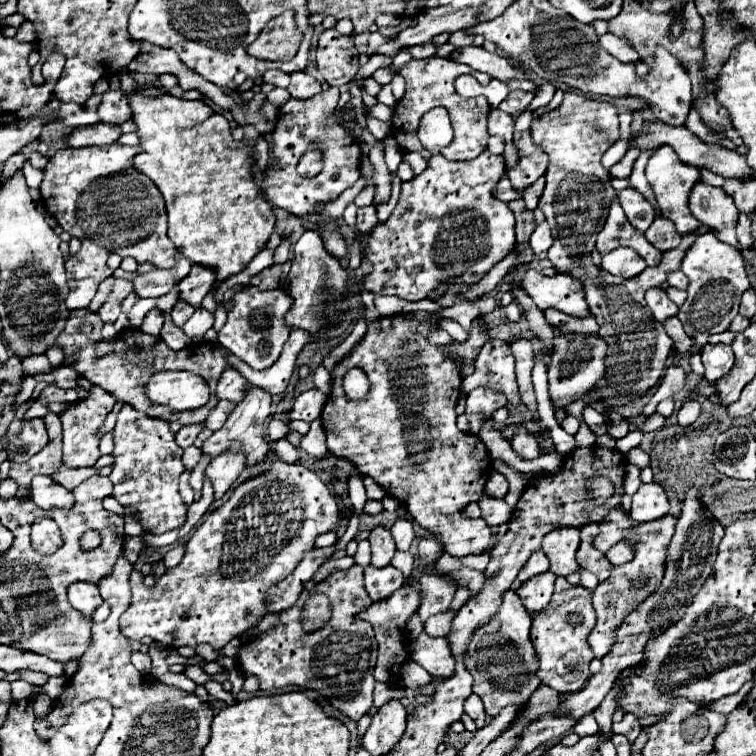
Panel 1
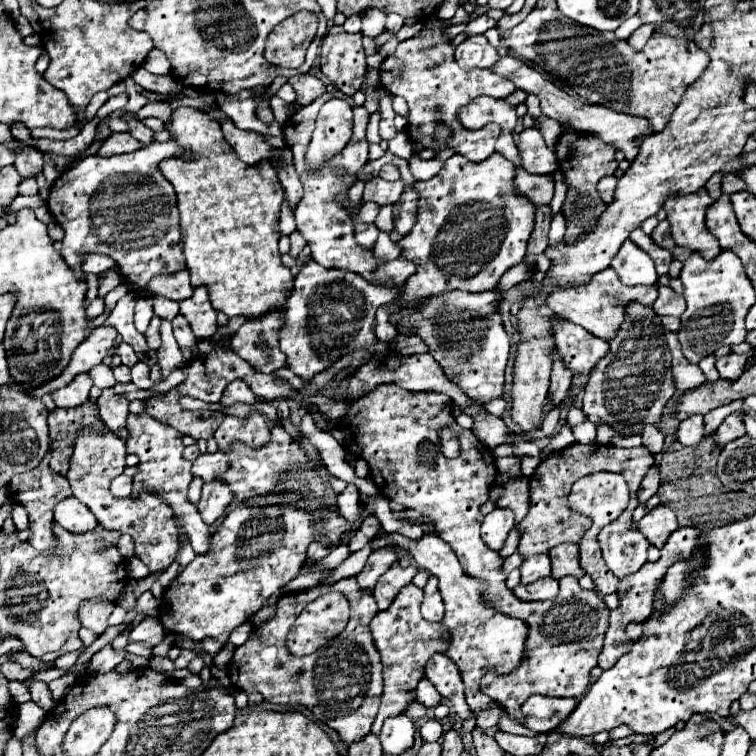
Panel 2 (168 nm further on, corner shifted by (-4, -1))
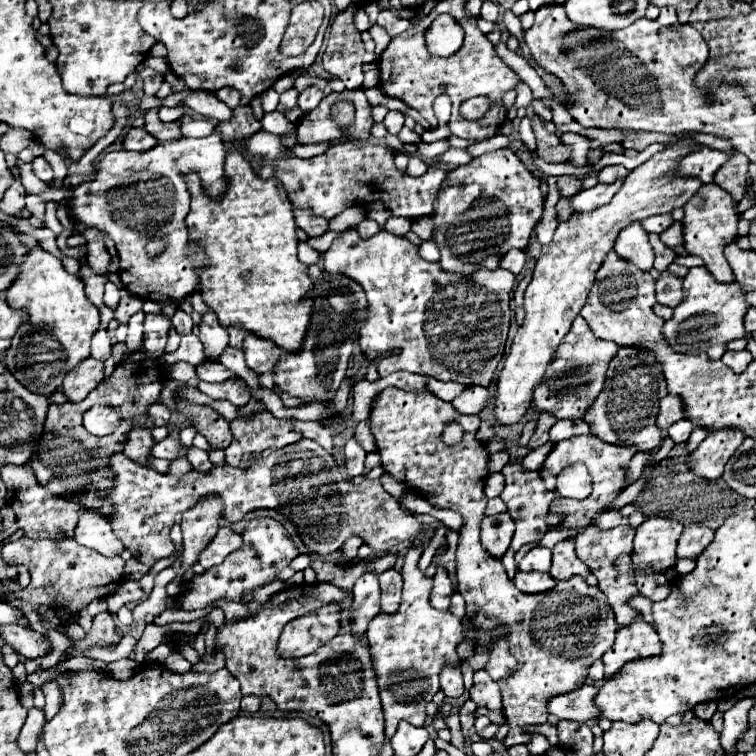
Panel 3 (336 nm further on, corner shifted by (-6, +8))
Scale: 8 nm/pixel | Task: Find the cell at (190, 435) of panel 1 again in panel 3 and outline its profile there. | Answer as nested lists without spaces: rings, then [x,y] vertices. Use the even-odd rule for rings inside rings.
[[[190,446],[190,448],[188,448],[186,458],[190,460],[190,464],[192,464],[198,472],[206,472],[208,468],[212,468],[212,462],[208,460],[208,452],[206,452],[206,450],[200,450],[200,448],[196,448],[196,446]]]

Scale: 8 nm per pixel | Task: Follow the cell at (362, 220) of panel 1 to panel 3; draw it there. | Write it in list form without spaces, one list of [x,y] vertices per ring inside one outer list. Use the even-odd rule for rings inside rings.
[[[366,216],[366,218],[358,224],[358,228],[356,228],[356,230],[360,232],[360,236],[362,236],[362,238],[370,238],[370,236],[374,236],[374,234],[380,230],[380,226],[378,226],[372,218],[368,218],[368,216]]]

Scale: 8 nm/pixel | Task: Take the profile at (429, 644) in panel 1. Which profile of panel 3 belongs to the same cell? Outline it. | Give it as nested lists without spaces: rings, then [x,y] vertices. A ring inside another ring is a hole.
[[[446,664],[440,670],[440,688],[448,698],[460,698],[464,694],[464,684],[462,684],[462,672],[454,664]]]

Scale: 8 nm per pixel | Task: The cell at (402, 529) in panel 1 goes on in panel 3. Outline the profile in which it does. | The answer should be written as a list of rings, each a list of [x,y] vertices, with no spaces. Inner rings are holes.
[[[422,542],[414,544],[404,556],[404,566],[402,566],[404,588],[398,612],[394,614],[380,612],[370,620],[366,632],[370,642],[370,654],[374,660],[374,670],[378,674],[384,726],[386,726],[384,732],[388,738],[394,736],[396,724],[400,720],[406,720],[414,726],[424,724],[426,710],[422,694],[440,690],[438,672],[446,662],[460,664],[460,658],[456,656],[456,644],[464,638],[460,618],[456,618],[452,612],[434,610],[430,606],[428,596],[432,590],[432,580],[418,570],[420,554],[422,554]]]

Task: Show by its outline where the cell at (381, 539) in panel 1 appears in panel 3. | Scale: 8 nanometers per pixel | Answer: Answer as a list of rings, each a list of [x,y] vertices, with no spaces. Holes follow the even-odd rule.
[[[364,572],[354,588],[354,606],[352,606],[352,632],[364,634],[368,620],[380,612],[380,586],[376,572]]]

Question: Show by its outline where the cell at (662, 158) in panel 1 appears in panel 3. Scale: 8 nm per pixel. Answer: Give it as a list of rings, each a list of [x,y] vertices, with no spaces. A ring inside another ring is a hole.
[[[702,184],[696,196],[684,204],[684,220],[682,220],[684,248],[688,254],[700,256],[704,260],[704,266],[720,282],[728,282],[734,278],[728,260],[724,256],[724,244],[728,244],[732,238],[738,236],[736,224],[738,224],[738,214],[732,204],[732,196],[726,190],[722,190],[718,184]]]

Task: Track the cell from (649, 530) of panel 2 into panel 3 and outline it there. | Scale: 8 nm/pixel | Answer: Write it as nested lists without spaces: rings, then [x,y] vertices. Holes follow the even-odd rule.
[[[652,516],[646,518],[638,528],[634,536],[634,552],[636,552],[636,564],[640,568],[652,568],[656,572],[664,572],[670,566],[676,564],[676,542],[682,534],[682,524],[664,518],[664,516]]]

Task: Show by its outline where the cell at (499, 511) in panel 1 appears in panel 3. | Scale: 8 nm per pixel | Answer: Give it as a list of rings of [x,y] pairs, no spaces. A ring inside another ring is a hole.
[[[502,512],[502,514],[484,518],[480,542],[492,556],[502,558],[504,552],[508,550],[512,534],[514,534],[514,520],[508,512]]]

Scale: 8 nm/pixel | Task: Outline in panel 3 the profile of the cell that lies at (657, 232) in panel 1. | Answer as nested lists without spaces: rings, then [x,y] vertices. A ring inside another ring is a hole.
[[[672,222],[672,226],[668,226],[662,234],[660,234],[660,240],[672,248],[676,254],[686,254],[684,252],[684,240],[682,240],[682,228],[680,228],[680,222]]]

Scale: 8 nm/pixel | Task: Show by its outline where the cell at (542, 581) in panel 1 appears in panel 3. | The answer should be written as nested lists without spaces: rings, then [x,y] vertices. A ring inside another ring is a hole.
[[[516,572],[514,584],[520,592],[536,594],[536,592],[552,590],[556,586],[556,580],[544,572]]]

